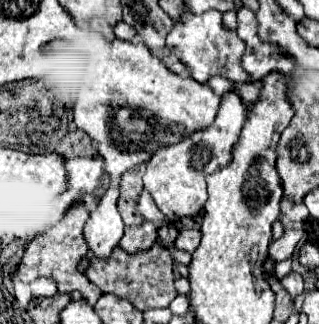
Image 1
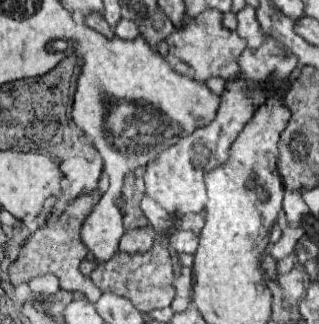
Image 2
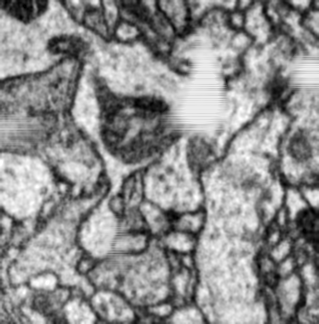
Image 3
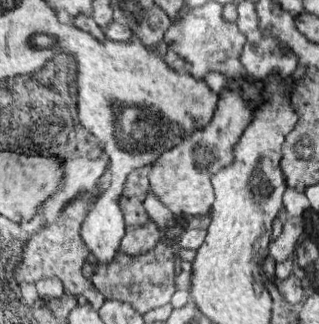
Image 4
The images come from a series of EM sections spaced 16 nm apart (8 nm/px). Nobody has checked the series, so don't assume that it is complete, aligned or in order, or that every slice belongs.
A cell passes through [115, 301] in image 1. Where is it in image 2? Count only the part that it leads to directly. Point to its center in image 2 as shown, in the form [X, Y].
[119, 312]

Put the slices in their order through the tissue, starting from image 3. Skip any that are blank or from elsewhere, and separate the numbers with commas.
3, 2, 4, 1

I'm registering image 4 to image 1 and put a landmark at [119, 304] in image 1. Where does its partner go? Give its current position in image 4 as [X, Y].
[121, 310]

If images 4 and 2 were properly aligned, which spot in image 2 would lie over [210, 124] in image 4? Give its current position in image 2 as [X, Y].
[212, 123]

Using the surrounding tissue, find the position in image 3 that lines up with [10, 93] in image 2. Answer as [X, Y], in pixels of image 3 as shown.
[8, 90]

